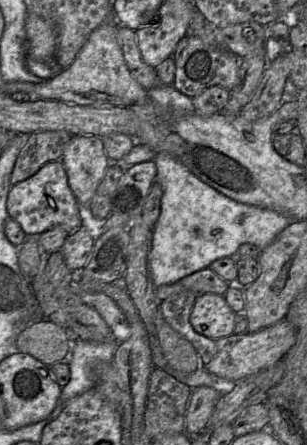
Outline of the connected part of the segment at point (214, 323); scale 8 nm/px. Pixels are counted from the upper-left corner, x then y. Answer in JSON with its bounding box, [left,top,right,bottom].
[190,293,235,339]

